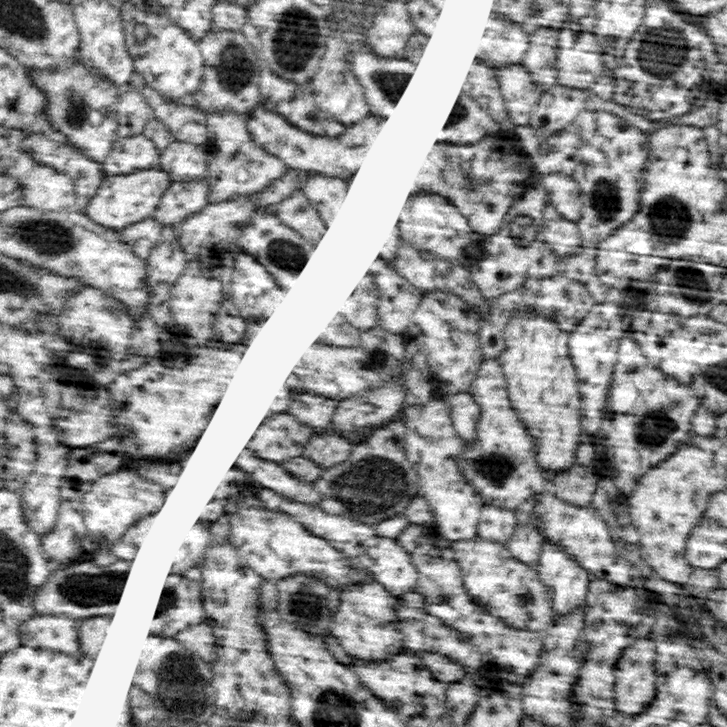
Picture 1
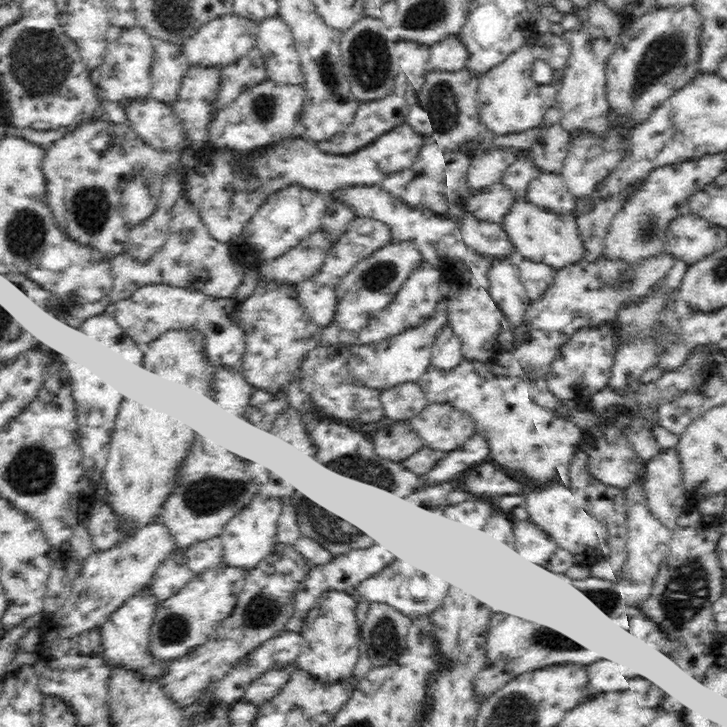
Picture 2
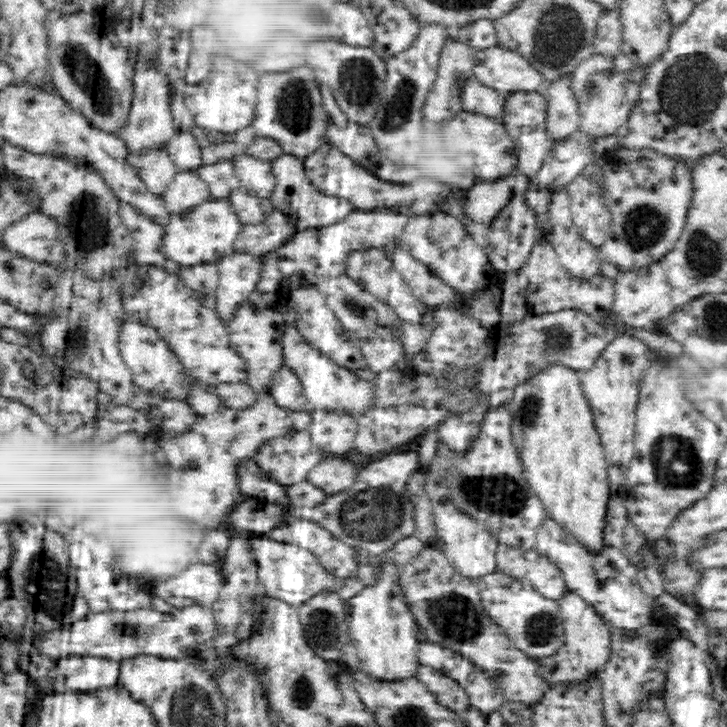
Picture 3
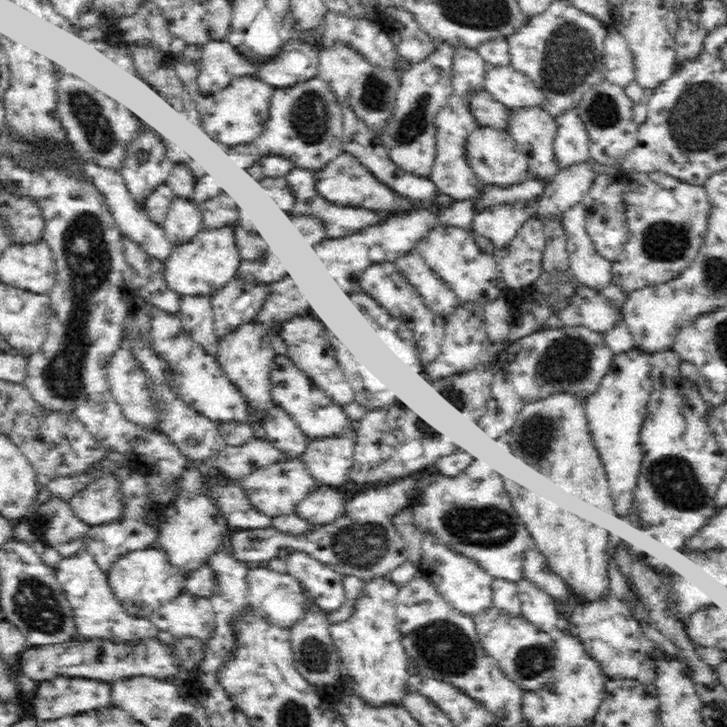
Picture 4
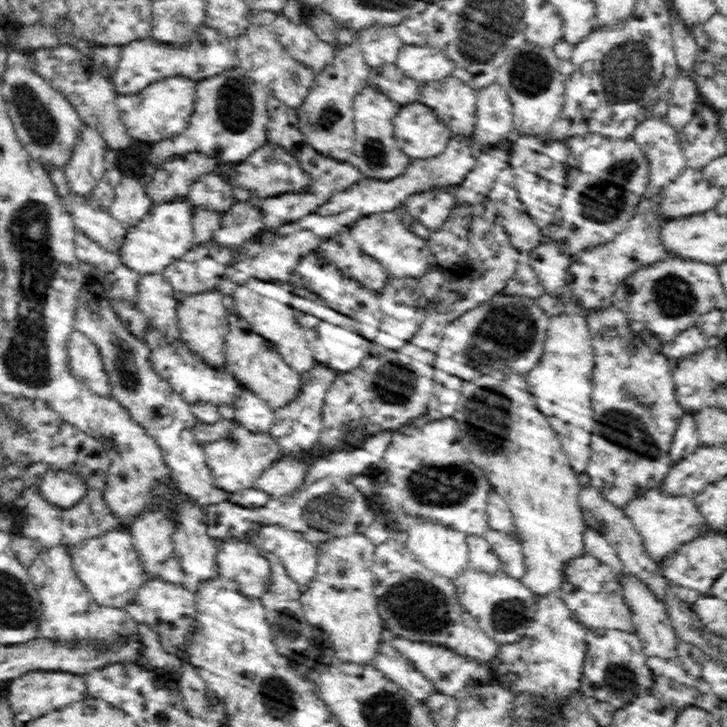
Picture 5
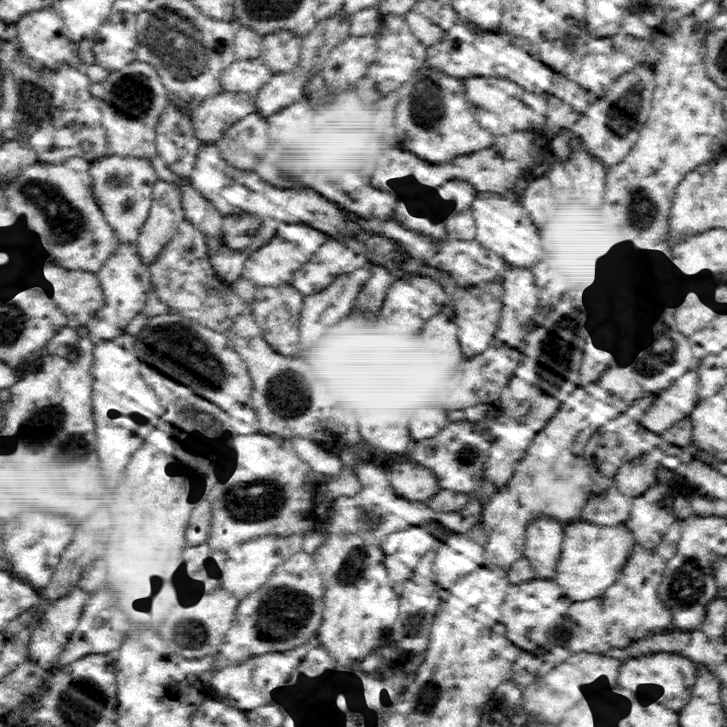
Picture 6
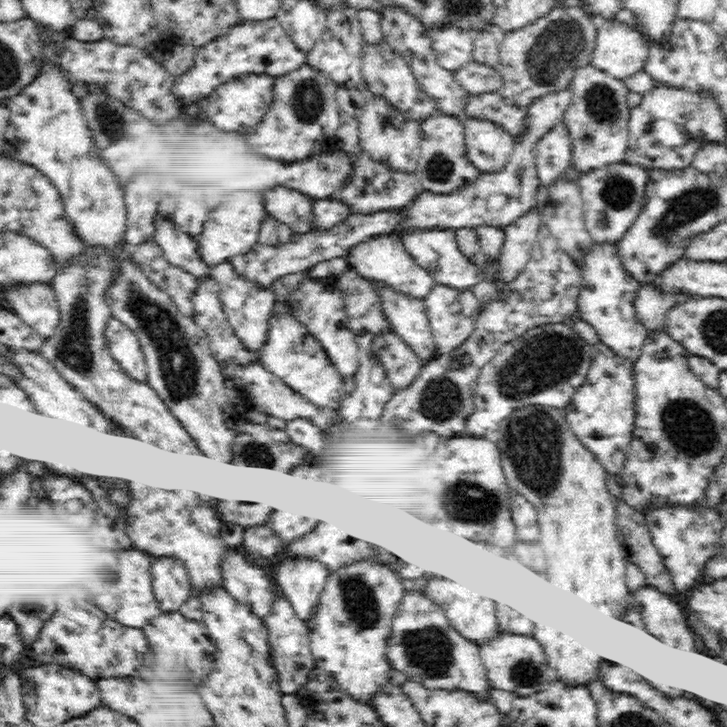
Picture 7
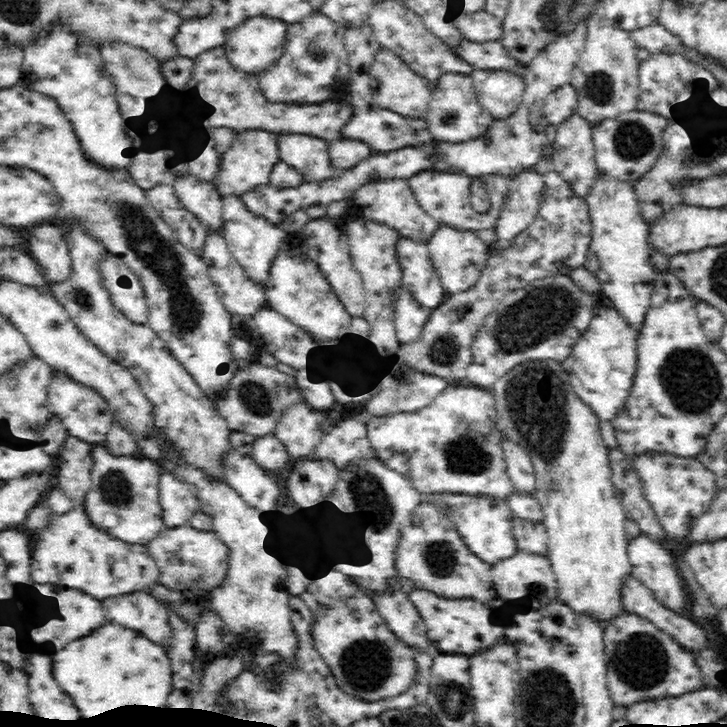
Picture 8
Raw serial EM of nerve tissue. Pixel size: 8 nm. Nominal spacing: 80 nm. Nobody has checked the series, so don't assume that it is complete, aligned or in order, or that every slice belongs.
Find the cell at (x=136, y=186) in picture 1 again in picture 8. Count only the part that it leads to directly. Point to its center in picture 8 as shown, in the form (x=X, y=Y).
(x=248, y=163)

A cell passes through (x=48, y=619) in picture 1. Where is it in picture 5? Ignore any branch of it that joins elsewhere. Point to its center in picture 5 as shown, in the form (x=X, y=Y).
(x=32, y=696)

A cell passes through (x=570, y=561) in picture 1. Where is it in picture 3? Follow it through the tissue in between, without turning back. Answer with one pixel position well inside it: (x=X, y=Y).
(x=586, y=647)

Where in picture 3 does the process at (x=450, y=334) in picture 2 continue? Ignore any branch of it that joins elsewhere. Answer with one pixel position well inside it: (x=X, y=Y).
(x=287, y=389)

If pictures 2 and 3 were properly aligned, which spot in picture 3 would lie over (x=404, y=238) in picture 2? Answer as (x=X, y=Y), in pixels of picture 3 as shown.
(x=327, y=263)

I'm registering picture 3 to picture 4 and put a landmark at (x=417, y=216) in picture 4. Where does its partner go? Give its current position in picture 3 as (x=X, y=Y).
(x=402, y=206)

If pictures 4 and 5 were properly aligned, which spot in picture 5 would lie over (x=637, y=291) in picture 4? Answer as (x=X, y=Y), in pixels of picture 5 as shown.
(x=572, y=255)

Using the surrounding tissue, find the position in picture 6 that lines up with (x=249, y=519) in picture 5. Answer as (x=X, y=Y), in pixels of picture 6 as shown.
(x=441, y=518)

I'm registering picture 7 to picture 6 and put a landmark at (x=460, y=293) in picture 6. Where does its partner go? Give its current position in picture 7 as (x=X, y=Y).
(x=269, y=297)

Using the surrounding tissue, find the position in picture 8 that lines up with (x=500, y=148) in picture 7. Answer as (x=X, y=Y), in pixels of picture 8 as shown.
(x=510, y=95)

